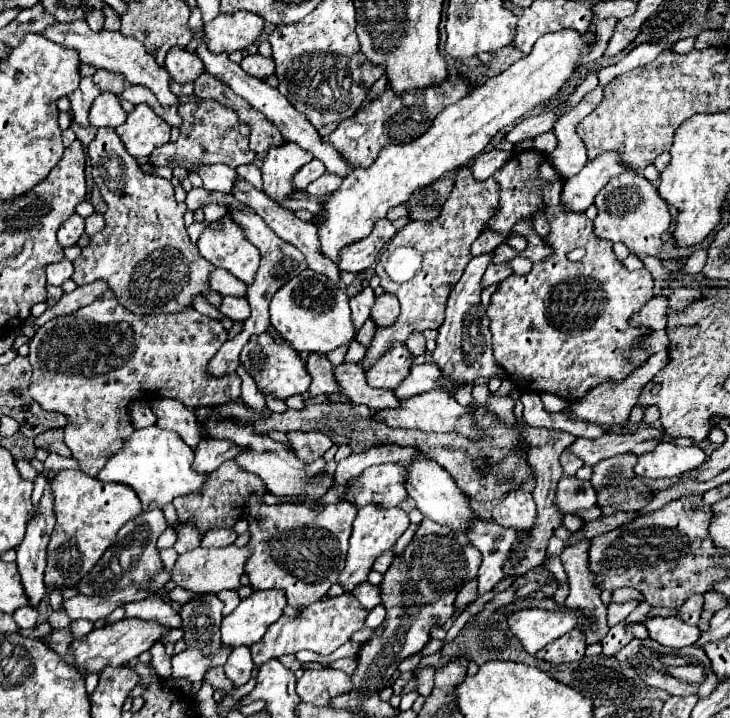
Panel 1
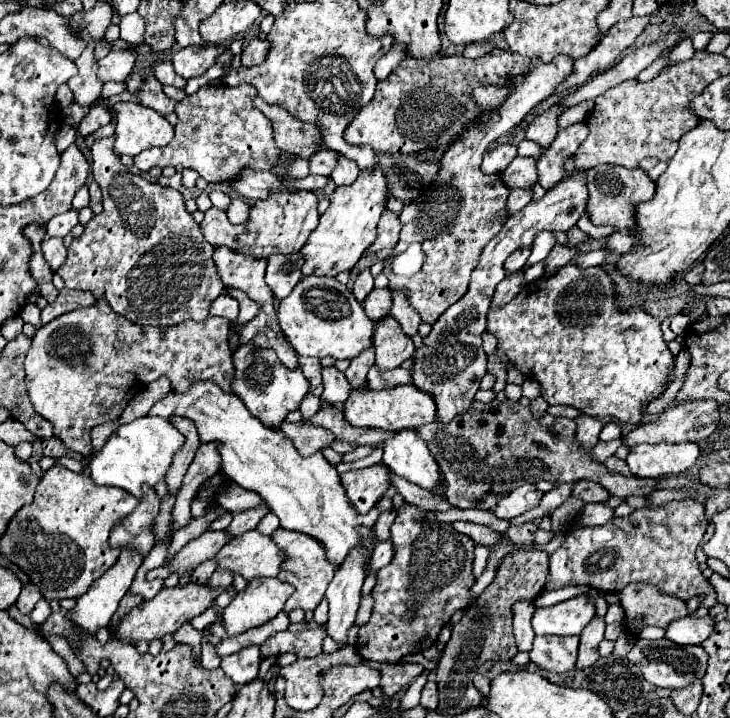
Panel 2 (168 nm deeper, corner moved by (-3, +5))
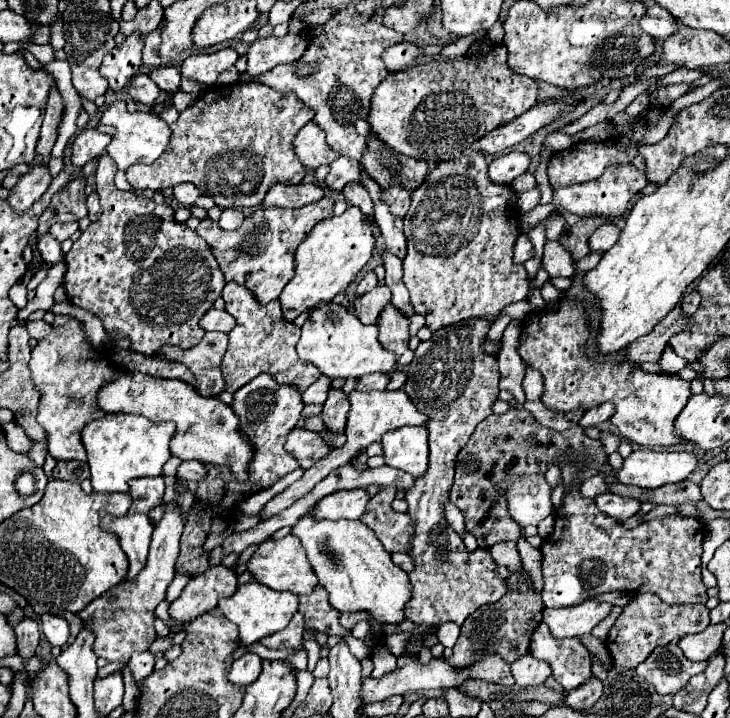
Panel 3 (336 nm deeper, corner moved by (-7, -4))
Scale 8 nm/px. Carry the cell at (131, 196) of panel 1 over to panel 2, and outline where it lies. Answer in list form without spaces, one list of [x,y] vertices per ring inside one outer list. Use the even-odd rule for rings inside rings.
[[[104,137],[92,145],[92,175],[102,189],[104,211],[94,215],[84,233],[72,239],[68,245],[68,259],[60,267],[58,275],[68,289],[92,291],[96,299],[106,299],[108,305],[132,323],[170,327],[184,321],[204,321],[208,317],[210,303],[224,293],[224,285],[216,275],[212,259],[214,247],[200,233],[198,223],[184,207],[184,199],[176,189],[152,185],[140,175],[130,173],[120,165],[120,157],[112,151],[114,137]]]

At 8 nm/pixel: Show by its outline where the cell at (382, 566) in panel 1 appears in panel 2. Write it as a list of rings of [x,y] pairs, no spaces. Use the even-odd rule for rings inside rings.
[[[384,541],[384,543],[376,543],[376,549],[372,553],[372,571],[378,571],[382,569],[384,565],[388,565],[394,557],[394,547],[390,541]]]

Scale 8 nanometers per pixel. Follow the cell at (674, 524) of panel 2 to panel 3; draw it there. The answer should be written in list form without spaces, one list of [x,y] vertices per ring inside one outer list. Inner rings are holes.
[[[580,482],[574,484],[574,488],[564,496],[562,500],[562,508],[556,512],[556,524],[554,524],[554,532],[546,538],[544,546],[542,546],[542,574],[544,574],[544,590],[542,590],[542,600],[544,600],[544,606],[546,608],[564,608],[564,606],[576,606],[588,598],[594,598],[596,594],[602,594],[602,592],[632,592],[632,594],[638,594],[638,592],[654,592],[658,594],[666,604],[686,604],[686,602],[694,602],[694,604],[704,604],[708,600],[708,586],[702,582],[702,542],[704,542],[704,532],[702,532],[702,522],[698,522],[696,518],[692,516],[680,516],[680,514],[674,514],[674,516],[664,516],[664,518],[654,518],[650,522],[642,522],[638,528],[634,530],[626,530],[620,522],[616,522],[616,518],[610,518],[610,516],[604,516],[594,500],[588,500],[588,498],[582,498],[576,494],[576,486],[580,486]]]

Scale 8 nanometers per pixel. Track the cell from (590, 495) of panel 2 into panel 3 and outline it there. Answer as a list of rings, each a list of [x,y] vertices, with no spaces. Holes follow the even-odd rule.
[[[604,492],[604,494],[596,496],[594,500],[596,500],[596,506],[606,516],[612,516],[612,518],[618,518],[618,520],[626,520],[626,518],[634,516],[640,510],[638,500],[622,498],[622,496],[616,496],[616,494],[610,494],[610,492]]]

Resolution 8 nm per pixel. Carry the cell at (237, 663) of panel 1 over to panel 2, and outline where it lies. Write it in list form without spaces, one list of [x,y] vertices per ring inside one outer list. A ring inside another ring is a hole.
[[[252,645],[246,647],[244,651],[232,653],[228,657],[222,657],[220,667],[224,669],[224,673],[236,683],[236,685],[246,685],[252,679],[256,679],[258,675],[258,667],[260,667],[262,655],[260,655],[260,647]]]

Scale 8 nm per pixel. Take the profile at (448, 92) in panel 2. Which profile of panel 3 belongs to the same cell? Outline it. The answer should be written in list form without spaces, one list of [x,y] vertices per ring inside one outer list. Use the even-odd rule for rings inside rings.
[[[496,46],[480,62],[432,60],[388,74],[372,96],[370,134],[388,148],[428,162],[460,156],[494,128],[508,124],[536,104],[536,82],[510,70],[506,48]]]

